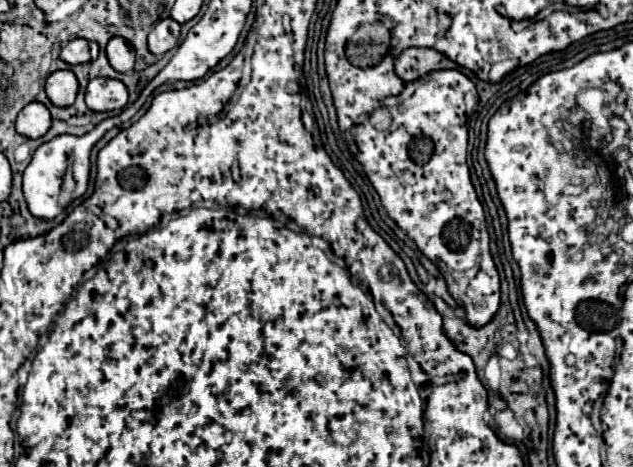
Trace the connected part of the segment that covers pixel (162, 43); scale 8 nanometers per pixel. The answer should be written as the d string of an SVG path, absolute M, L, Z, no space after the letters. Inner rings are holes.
M171 18L161 20L149 34L149 52L155 56L165 54L179 42L179 24Z

